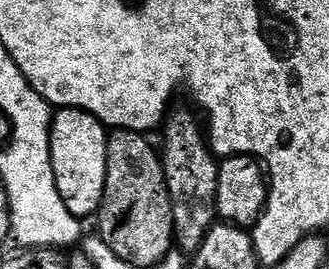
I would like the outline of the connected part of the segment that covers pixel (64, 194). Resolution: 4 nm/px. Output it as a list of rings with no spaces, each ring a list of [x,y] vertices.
[[[59,109],[50,123],[50,159],[56,188],[68,212],[79,220],[93,219],[102,209],[102,197],[106,195],[107,137],[107,127],[86,110]]]

